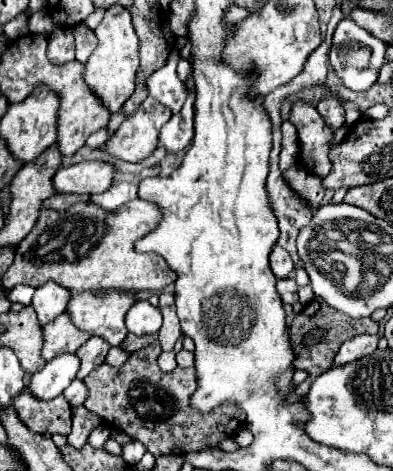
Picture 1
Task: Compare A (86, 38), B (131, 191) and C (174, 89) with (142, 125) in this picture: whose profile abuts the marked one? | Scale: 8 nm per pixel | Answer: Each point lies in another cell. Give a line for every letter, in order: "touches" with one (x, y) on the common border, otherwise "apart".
A: apart
B: apart
C: touches (162, 104)

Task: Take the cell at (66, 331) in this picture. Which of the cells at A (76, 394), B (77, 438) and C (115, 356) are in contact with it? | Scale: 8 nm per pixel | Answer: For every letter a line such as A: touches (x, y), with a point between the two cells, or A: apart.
A: apart
B: apart
C: apart

